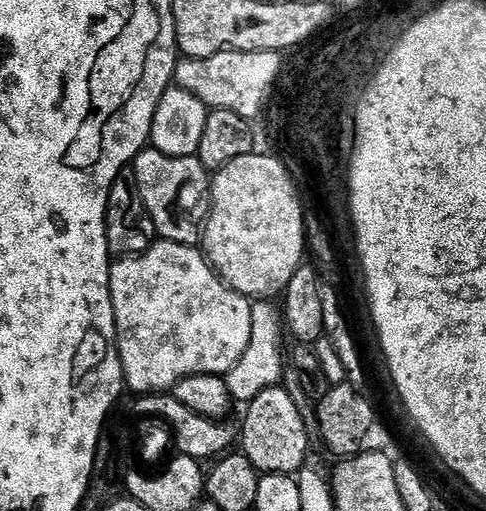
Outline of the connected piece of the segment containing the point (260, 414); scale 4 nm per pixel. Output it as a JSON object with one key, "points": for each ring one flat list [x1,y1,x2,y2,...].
{"points":[[285,386,269,387,264,389,263,393,255,397,246,407,246,417,244,427,240,429,240,449,253,463,259,474,271,475,294,475,307,464,308,459,308,431,307,423,303,421,303,415,299,407,292,400,291,394,285,389]]}

